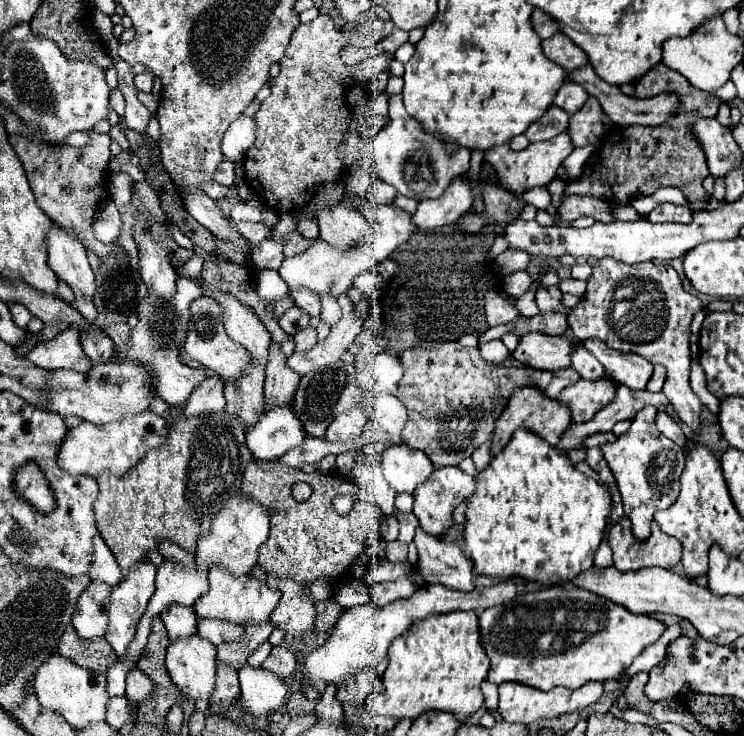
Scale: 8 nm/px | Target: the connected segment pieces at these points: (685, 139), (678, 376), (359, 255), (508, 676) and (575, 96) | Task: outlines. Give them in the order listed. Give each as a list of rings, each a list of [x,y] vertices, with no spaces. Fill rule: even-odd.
[[[655,65],[643,79],[635,83],[637,97],[647,99],[663,91],[675,91],[681,97],[679,115],[675,115],[669,123],[659,127],[617,127],[601,137],[597,151],[587,161],[581,177],[577,181],[569,181],[563,195],[591,195],[615,205],[627,205],[639,195],[653,195],[659,187],[677,185],[687,201],[707,201],[707,193],[703,189],[703,179],[709,177],[707,157],[703,155],[703,147],[695,141],[691,131],[691,123],[697,119],[699,105],[715,105],[715,115],[719,111],[721,99],[707,95],[707,91],[699,91],[683,79],[677,71],[671,71],[667,65]]]
[[[603,257],[593,267],[593,273],[587,281],[587,293],[585,299],[579,301],[577,307],[571,309],[567,323],[573,331],[573,335],[579,341],[585,341],[589,337],[603,339],[607,347],[623,353],[637,353],[645,355],[651,363],[661,363],[667,367],[667,381],[663,387],[663,393],[667,395],[669,403],[675,407],[675,413],[681,423],[689,425],[695,433],[701,429],[699,413],[701,413],[701,401],[693,393],[689,385],[689,325],[693,319],[693,313],[701,309],[701,301],[683,291],[681,279],[675,273],[671,265],[665,263],[637,263],[629,265],[623,261],[617,261],[613,257]],[[621,285],[631,285],[637,291],[637,299],[643,299],[641,309],[633,309],[627,315],[623,315],[617,323],[613,321],[613,293]]]
[[[385,205],[385,217],[379,217],[379,221],[375,221],[373,233],[355,249],[341,251],[341,249],[331,247],[329,243],[323,243],[323,239],[317,239],[301,255],[285,259],[279,267],[279,275],[285,279],[285,283],[289,287],[303,287],[303,289],[313,291],[315,295],[337,297],[351,287],[351,281],[355,275],[359,275],[363,271],[371,271],[375,263],[387,259],[391,255],[391,251],[395,251],[403,243],[407,243],[411,233],[415,233],[415,225],[411,223],[411,215],[393,207],[393,205]]]
[[[559,585],[551,589],[521,593],[511,603],[481,611],[479,631],[481,645],[491,659],[491,683],[501,685],[513,681],[531,685],[541,691],[551,691],[553,687],[579,689],[587,681],[617,679],[647,645],[653,645],[659,639],[659,635],[665,631],[665,625],[649,615],[633,615],[625,607],[607,601],[587,589]]]
[[[565,83],[565,85],[557,91],[557,95],[555,95],[555,99],[553,99],[553,105],[557,105],[559,109],[563,109],[565,113],[573,115],[575,111],[579,111],[579,109],[585,105],[587,97],[589,97],[587,91],[585,91],[583,87],[579,87],[577,83]]]

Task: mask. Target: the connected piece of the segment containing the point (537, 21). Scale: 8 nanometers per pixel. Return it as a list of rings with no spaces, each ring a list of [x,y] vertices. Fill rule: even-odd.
[[[533,9],[533,27],[535,27],[535,31],[537,31],[537,35],[541,39],[549,39],[549,37],[553,37],[557,33],[555,21],[549,15],[545,15],[543,11],[539,11],[539,9]]]

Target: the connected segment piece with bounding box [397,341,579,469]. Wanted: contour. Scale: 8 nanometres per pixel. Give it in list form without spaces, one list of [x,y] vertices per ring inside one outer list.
[[[457,341],[433,343],[427,349],[407,349],[401,359],[405,365],[405,377],[399,383],[397,397],[409,411],[409,421],[403,429],[403,443],[411,449],[421,449],[437,469],[457,465],[457,461],[469,457],[479,445],[491,439],[491,425],[501,415],[505,403],[517,387],[537,387],[549,395],[549,399],[555,399],[561,389],[579,379],[573,367],[559,371],[539,371],[519,363],[515,357],[507,357],[503,363],[495,365],[481,357],[479,347],[461,347]]]

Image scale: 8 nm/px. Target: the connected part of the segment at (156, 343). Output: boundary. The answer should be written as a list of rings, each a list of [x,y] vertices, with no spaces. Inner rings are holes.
[[[181,277],[181,279],[177,279],[177,293],[175,293],[173,301],[161,303],[161,301],[153,301],[147,297],[139,305],[139,323],[137,323],[137,327],[131,329],[131,345],[129,345],[129,349],[125,349],[119,355],[119,359],[147,363],[155,373],[155,379],[153,379],[155,395],[175,407],[185,405],[191,391],[195,387],[199,387],[199,383],[207,377],[205,369],[191,369],[179,361],[179,345],[185,341],[185,335],[187,335],[189,303],[193,299],[197,299],[199,295],[203,295],[201,287],[195,281]]]

